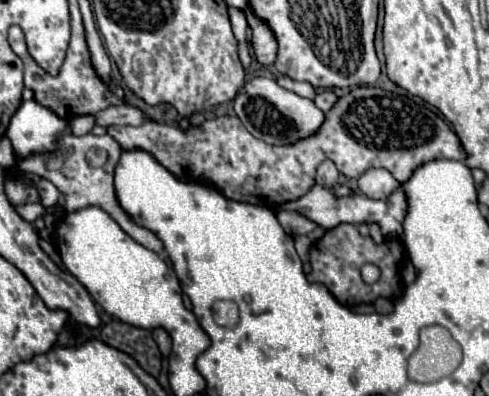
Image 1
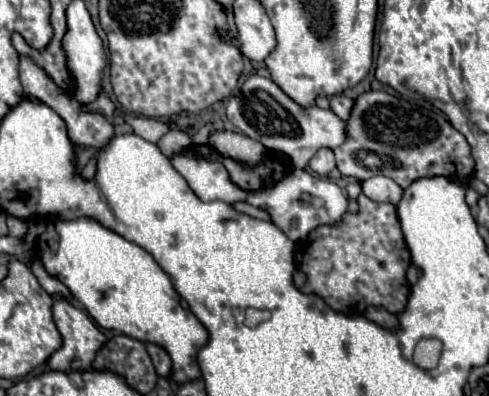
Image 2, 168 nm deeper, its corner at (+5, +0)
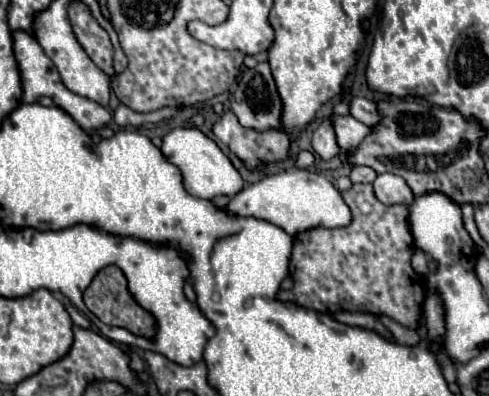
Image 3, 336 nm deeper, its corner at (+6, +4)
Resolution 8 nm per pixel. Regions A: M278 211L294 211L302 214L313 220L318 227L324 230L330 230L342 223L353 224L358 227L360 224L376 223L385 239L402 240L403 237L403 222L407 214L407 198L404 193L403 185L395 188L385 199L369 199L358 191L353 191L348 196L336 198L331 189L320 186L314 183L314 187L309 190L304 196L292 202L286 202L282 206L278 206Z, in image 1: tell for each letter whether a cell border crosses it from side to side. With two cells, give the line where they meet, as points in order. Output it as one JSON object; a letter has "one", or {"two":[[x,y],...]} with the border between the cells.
{"A":"one"}

